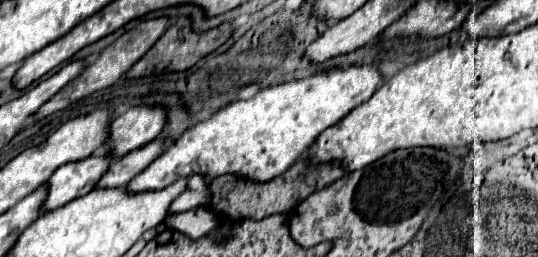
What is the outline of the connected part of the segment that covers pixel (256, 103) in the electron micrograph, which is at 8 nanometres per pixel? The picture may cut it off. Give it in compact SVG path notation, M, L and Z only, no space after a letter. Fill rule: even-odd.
M376 63L350 65L348 69L330 69L314 77L288 81L260 89L254 97L234 101L214 113L210 119L200 121L176 139L152 165L138 173L130 183L130 191L156 191L172 185L180 177L204 173L218 177L236 173L254 181L266 181L288 171L296 159L310 149L318 135L330 125L338 123L356 105L374 95L384 75Z

